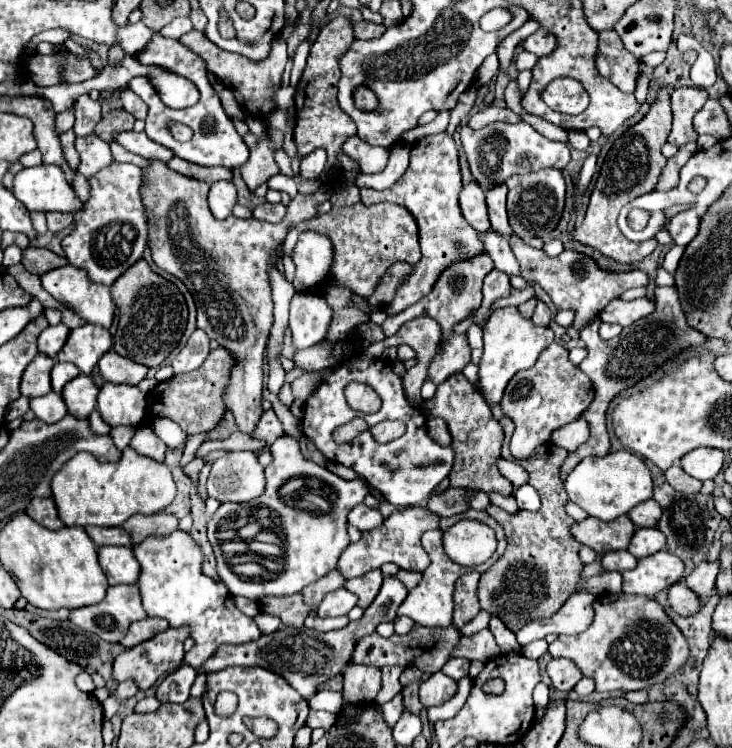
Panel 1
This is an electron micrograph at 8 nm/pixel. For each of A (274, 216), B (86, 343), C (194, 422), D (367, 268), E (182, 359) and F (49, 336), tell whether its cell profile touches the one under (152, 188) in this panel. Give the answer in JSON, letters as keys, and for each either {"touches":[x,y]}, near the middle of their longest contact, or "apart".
{"A":{"touches":[270,221]},"B":"apart","C":{"touches":[229,374]},"D":{"touches":[306,219]},"E":{"touches":[205,333]},"F":"apart"}

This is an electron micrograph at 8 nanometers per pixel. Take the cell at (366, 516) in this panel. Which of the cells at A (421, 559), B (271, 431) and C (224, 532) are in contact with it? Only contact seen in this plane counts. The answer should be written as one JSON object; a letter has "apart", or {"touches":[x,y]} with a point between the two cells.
{"A":{"touches":[375,528]},"B":"apart","C":{"touches":[349,512]}}

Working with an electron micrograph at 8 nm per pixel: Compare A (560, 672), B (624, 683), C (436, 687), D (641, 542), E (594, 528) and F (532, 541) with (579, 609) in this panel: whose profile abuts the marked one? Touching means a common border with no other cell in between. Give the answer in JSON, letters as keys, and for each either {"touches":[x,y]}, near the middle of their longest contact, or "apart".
{"A":"apart","B":{"touches":[588,625]},"C":"apart","D":"apart","E":"apart","F":{"touches":[546,617]}}

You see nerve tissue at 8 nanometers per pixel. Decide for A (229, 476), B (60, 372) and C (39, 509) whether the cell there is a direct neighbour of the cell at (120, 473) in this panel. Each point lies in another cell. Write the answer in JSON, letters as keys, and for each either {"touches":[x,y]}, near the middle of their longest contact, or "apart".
{"A":"apart","B":"apart","C":{"touches":[57,511]}}

